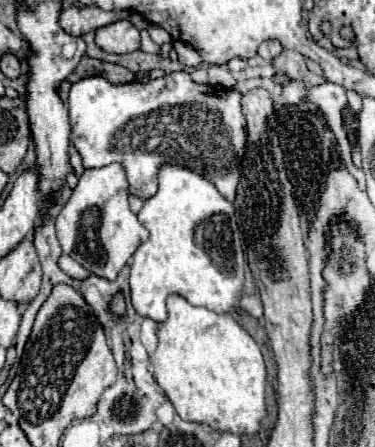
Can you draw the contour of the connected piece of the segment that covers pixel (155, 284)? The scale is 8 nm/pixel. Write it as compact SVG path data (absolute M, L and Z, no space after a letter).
M166 162L160 164L158 192L144 200L144 206L138 212L138 220L150 232L150 238L136 250L130 270L132 306L140 316L148 316L154 322L164 322L168 294L180 294L190 304L204 306L212 312L230 312L238 306L236 294L242 292L244 264L246 264L240 232L238 232L232 202L228 202L210 180L178 164L166 164Z

